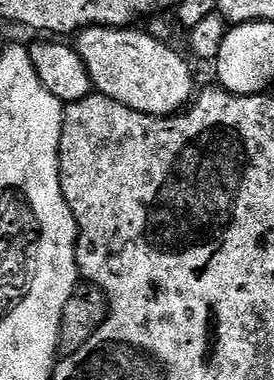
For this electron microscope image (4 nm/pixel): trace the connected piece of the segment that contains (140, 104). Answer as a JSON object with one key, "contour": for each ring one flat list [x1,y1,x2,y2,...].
{"contour":[[88,26,79,34,75,35,74,47,77,53,80,54,83,64,86,66,86,72,89,73,89,78,92,81,92,89,95,93,105,94,110,100,118,100,122,104,126,104,126,108,134,108,134,112,142,112,143,114,153,114,156,118,167,118,174,114,179,114,191,103,194,97,194,89,192,90,192,70,188,67,189,59,179,54,174,47,168,46,167,41,155,38,154,35,145,32,140,28,121,28,118,26]]}

